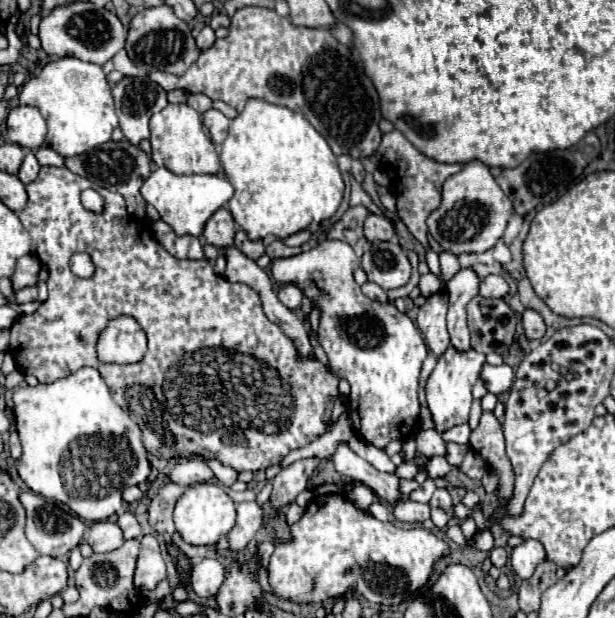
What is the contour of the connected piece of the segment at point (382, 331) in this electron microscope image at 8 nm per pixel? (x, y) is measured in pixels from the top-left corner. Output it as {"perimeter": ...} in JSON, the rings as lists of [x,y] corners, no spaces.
{"perimeter":[[[323,240],[321,244],[317,244],[315,248],[311,248],[311,250],[307,250],[307,252],[301,252],[301,254],[297,254],[297,256],[289,256],[289,258],[275,258],[275,260],[271,262],[271,274],[273,274],[273,278],[275,278],[279,284],[295,284],[295,286],[299,286],[299,288],[303,290],[303,294],[305,294],[313,304],[319,306],[319,310],[321,310],[321,316],[319,316],[319,344],[323,346],[323,350],[325,350],[325,354],[327,354],[327,358],[329,358],[329,366],[333,368],[333,372],[335,372],[337,376],[345,378],[345,380],[351,384],[349,416],[351,416],[351,420],[353,420],[353,426],[355,426],[355,428],[359,426],[357,429],[358,434],[364,440],[382,449],[385,448],[391,440],[395,440],[395,438],[409,438],[409,436],[413,436],[413,432],[415,432],[415,428],[417,428],[417,424],[419,424],[417,388],[419,388],[421,364],[423,364],[423,360],[425,360],[425,356],[427,356],[427,346],[425,346],[425,340],[421,338],[421,330],[411,322],[411,318],[409,318],[407,314],[399,312],[391,302],[381,304],[381,302],[377,302],[377,300],[369,300],[369,298],[361,292],[361,286],[359,286],[359,284],[355,282],[355,278],[353,278],[353,274],[355,274],[357,268],[359,268],[359,258],[355,256],[351,244],[341,242],[341,240]]]}

